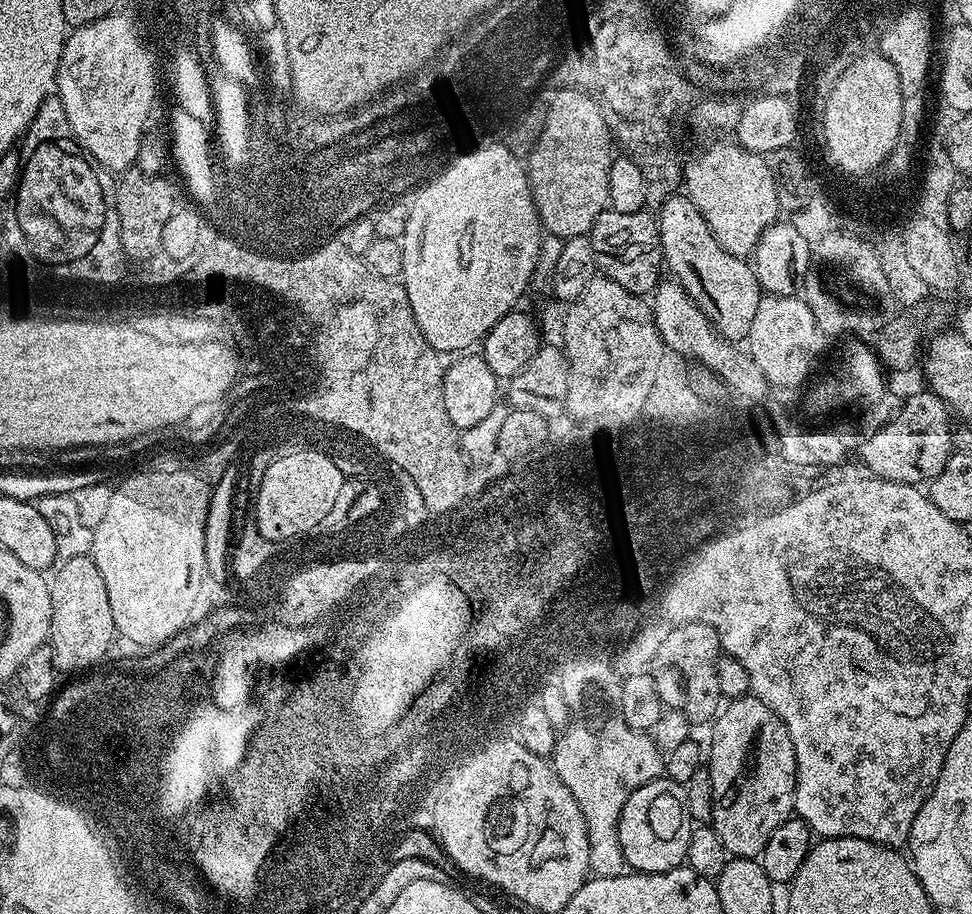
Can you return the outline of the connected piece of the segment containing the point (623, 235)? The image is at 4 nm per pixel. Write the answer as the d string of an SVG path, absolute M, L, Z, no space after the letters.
M606 210L596 219L590 233L597 269L614 282L618 282L622 290L630 290L630 294L642 297L647 297L656 291L662 280L660 268L662 272L664 264L664 251L660 245L660 226L657 217L653 213L651 216L650 212L645 210L634 214L622 214Z

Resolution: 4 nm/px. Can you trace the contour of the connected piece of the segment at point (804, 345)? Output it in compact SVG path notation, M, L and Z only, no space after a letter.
M761 295L746 341L751 363L765 375L773 389L796 388L807 378L817 359L811 345L817 331L814 314L810 314L810 306L799 295Z

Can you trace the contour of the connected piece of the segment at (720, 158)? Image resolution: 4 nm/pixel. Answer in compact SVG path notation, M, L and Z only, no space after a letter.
M723 142L719 148L713 148L702 168L693 165L682 181L682 188L694 206L698 206L702 218L706 218L706 226L710 226L714 238L735 256L751 257L761 234L777 223L781 215L767 159L735 142Z

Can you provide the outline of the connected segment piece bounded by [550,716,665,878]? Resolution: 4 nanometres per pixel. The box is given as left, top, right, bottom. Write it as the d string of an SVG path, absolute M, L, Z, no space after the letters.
M580 720L564 738L559 750L552 753L550 763L558 778L566 782L566 790L574 794L582 818L586 818L586 834L590 842L589 869L596 876L614 878L625 875L626 865L618 838L618 822L626 798L652 780L664 776L664 757L656 741L647 731L632 729L625 720Z

